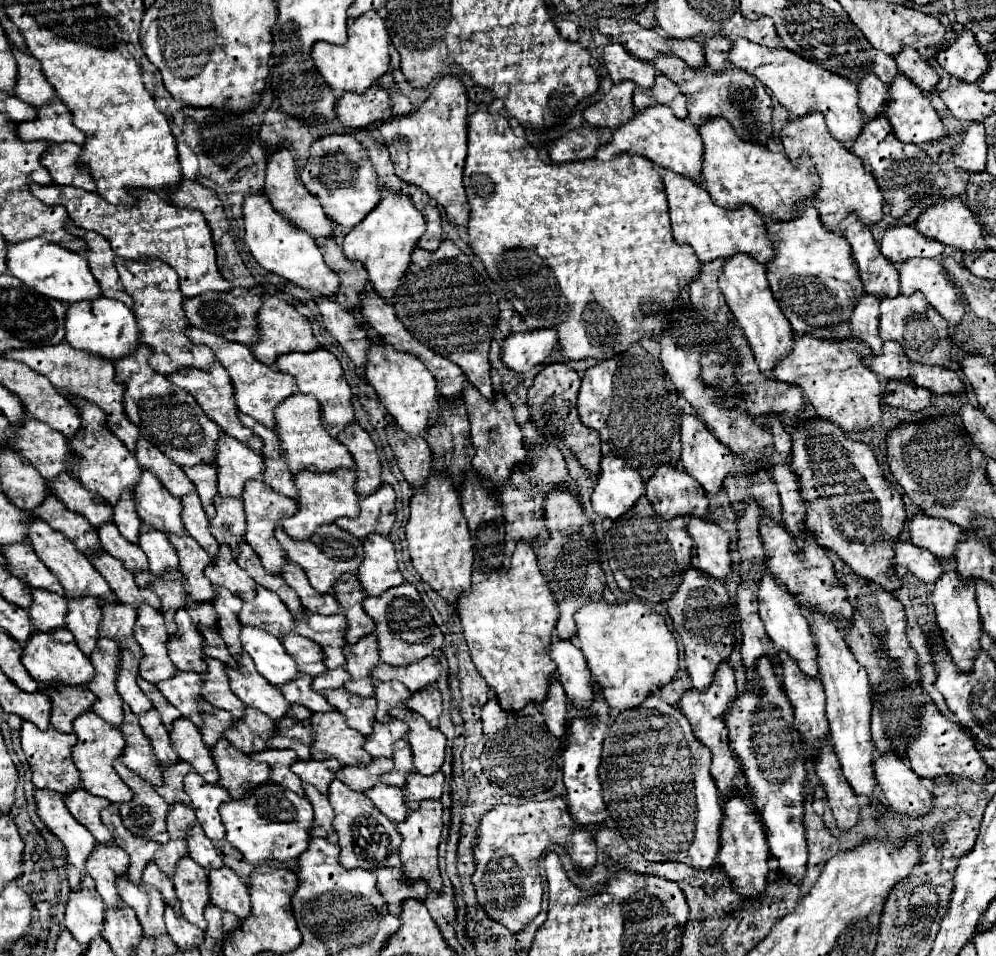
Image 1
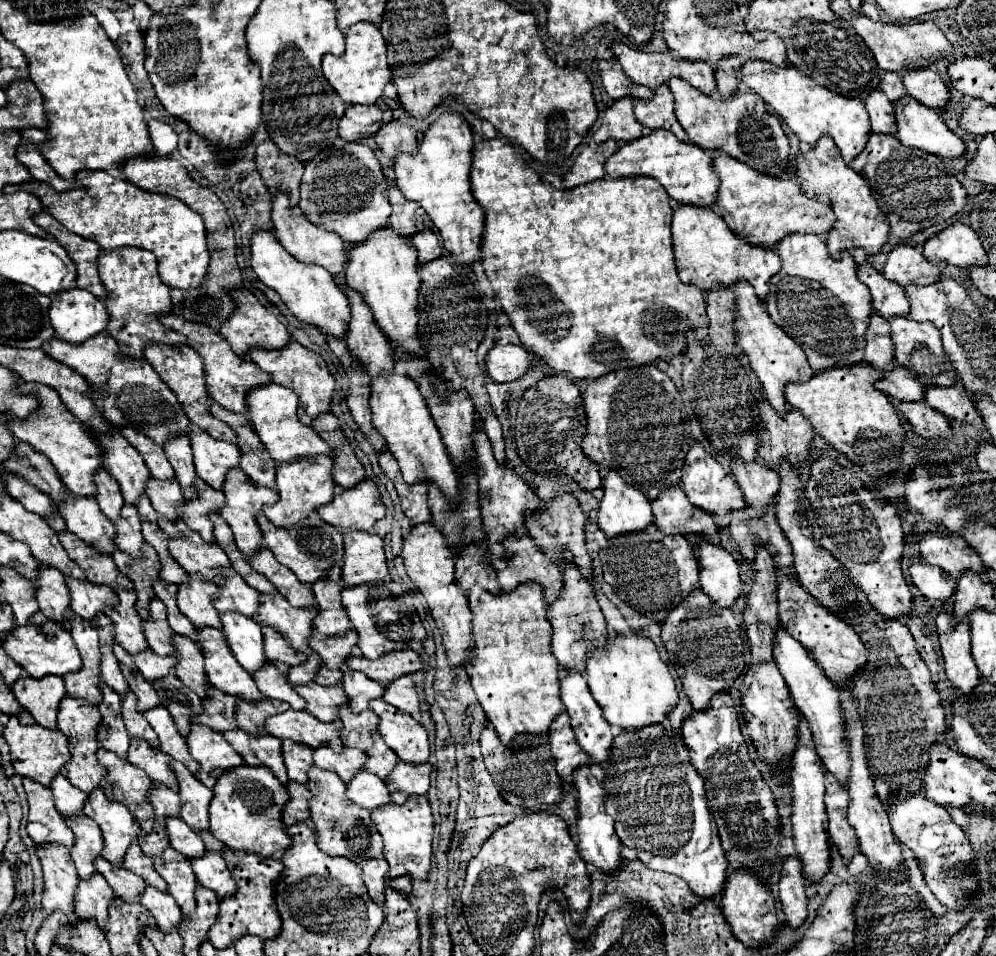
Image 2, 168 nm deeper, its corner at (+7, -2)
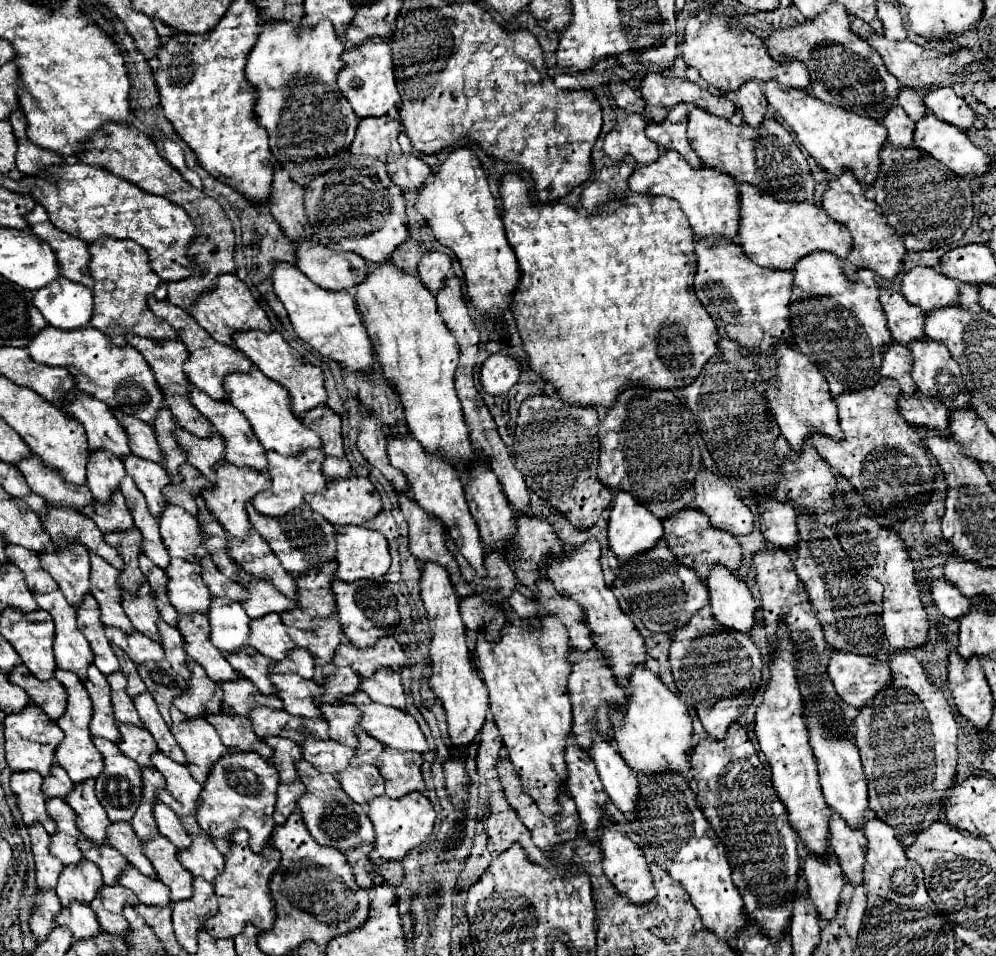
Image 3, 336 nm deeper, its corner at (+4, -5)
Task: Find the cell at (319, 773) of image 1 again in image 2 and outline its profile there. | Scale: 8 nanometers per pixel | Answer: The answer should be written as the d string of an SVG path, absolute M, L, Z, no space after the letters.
M292 740L282 742L282 756L288 768L288 778L300 784L308 782L308 770L314 766L312 762L312 748L304 744L296 744Z

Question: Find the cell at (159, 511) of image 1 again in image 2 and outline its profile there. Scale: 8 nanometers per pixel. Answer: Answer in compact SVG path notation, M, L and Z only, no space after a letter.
M118 428L112 430L114 430L112 436L104 436L104 434L96 436L104 446L104 454L106 454L104 470L110 472L114 480L120 484L126 504L134 506L136 500L146 494L146 486L152 476L142 456L128 444L128 440L118 432Z

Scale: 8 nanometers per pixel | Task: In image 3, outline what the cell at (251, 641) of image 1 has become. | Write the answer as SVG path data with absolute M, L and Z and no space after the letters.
M211 599L209 607L209 639L219 651L239 651L249 639L249 617L241 603L233 599Z

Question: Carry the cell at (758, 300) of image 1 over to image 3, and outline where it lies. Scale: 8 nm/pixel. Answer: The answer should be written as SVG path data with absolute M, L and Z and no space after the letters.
M785 343L775 345L775 359L777 359L777 379L769 383L767 399L769 407L775 415L775 421L783 433L783 437L789 441L791 449L799 453L805 445L805 441L815 435L827 435L835 441L843 439L843 433L839 429L837 419L837 407L829 393L829 385L823 379L823 375L817 371L817 367L797 351L797 347L787 347Z

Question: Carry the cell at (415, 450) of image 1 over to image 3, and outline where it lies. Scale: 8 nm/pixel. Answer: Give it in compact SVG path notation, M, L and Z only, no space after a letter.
M407 493L399 495L399 507L405 515L405 521L409 525L409 549L421 563L437 563L449 571L451 583L457 591L457 595L469 597L473 593L471 587L463 581L459 573L459 565L455 557L449 553L443 537L443 525L439 519L427 515Z

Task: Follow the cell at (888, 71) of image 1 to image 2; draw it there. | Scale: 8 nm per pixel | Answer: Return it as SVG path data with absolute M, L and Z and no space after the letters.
M880 70L880 88L884 90L884 94L888 96L890 102L900 100L902 96L906 96L900 72L884 72L884 70Z

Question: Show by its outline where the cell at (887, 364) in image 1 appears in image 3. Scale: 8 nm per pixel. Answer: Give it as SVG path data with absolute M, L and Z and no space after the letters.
M915 395L915 397L901 397L899 399L899 413L903 419L915 427L925 427L925 429L935 429L941 431L941 435L949 437L947 423L951 411L939 401L931 399L925 395Z

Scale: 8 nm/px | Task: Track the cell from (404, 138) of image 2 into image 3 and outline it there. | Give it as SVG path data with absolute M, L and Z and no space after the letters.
M389 155L387 171L397 187L403 191L419 191L431 175L431 169L415 155Z

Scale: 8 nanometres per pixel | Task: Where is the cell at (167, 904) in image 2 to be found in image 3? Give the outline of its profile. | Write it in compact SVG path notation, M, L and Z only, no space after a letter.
M127 867L127 871L123 871L123 875L119 875L119 885L131 889L137 899L145 905L153 905L153 907L165 907L169 905L169 891L167 887L159 881L159 879L151 879L145 877L139 869L135 867Z

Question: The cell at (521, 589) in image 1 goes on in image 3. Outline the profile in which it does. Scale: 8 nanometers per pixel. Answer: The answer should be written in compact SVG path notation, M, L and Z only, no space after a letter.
M555 615L539 621L541 627L533 627L531 621L521 621L519 625L507 623L501 629L499 643L489 643L479 633L475 655L509 759L527 795L535 799L543 815L553 817L561 813L559 793L567 779L565 747L573 719L571 699L567 695L567 671L571 671L567 651L571 651L571 645L567 629Z

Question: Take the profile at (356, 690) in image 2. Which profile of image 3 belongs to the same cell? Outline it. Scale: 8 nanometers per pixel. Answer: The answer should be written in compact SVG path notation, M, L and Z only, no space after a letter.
M327 663L327 667L323 667L323 677L323 701L335 701L339 699L339 695L351 695L359 689L359 675L349 667L335 667L333 663Z

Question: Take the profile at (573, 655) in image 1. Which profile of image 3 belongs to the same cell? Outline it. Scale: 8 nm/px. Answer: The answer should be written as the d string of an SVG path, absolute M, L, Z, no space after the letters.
M593 735L595 743L589 751L593 757L603 787L611 799L611 803L629 819L635 819L639 807L639 781L637 775L627 767L627 763L619 757L613 743L601 739L601 735Z

